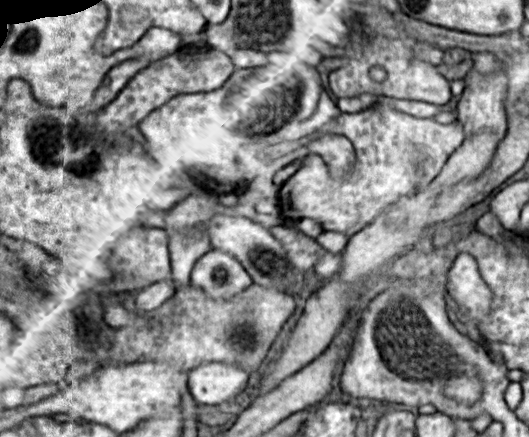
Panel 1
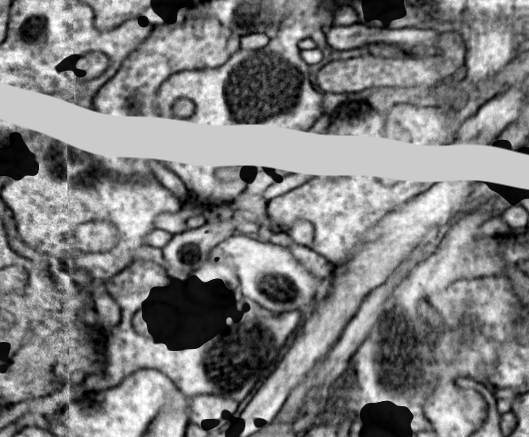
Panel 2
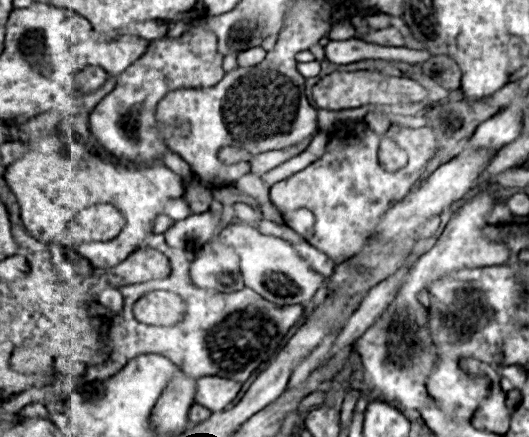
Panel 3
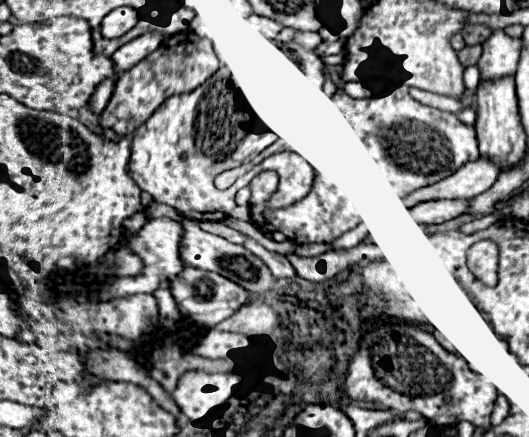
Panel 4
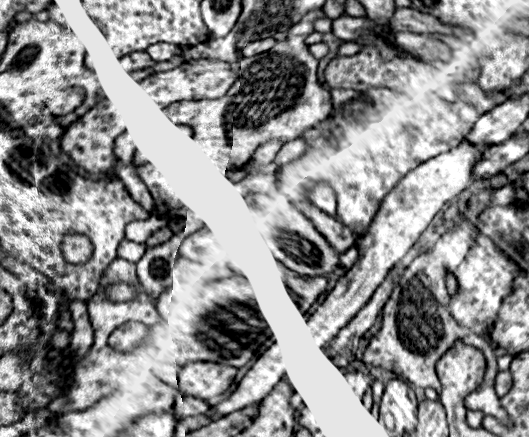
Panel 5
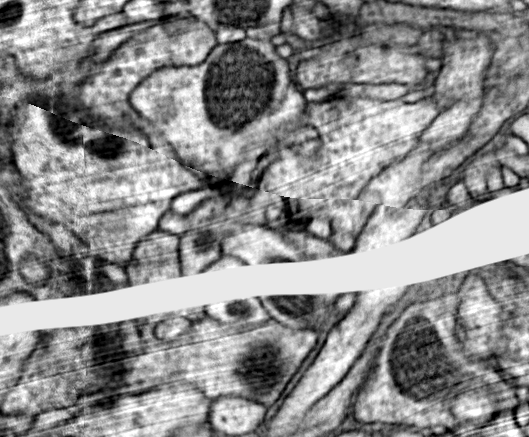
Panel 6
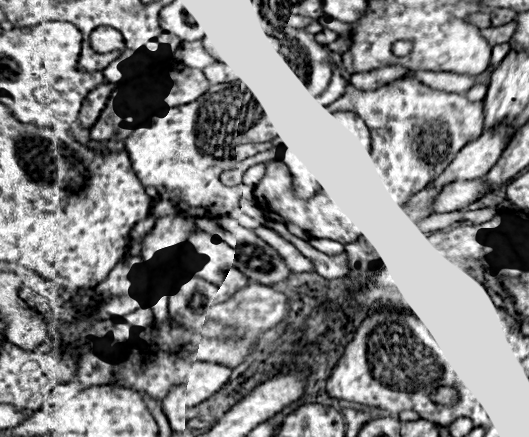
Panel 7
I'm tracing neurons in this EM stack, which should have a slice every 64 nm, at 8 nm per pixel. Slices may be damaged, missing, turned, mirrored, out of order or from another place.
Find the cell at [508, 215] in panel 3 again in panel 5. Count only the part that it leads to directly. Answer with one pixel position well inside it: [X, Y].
[504, 197]

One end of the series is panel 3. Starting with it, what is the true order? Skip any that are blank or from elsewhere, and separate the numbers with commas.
3, 2, 5, 6, 1, 7, 4

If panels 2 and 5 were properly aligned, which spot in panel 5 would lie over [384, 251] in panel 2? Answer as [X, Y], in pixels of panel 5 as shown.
[405, 221]

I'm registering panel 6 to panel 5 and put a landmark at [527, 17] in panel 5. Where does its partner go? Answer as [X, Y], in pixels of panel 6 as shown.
[489, 15]

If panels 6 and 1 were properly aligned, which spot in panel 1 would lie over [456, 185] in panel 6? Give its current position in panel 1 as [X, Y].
[487, 213]

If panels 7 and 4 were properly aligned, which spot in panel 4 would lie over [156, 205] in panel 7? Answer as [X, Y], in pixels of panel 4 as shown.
[153, 207]

